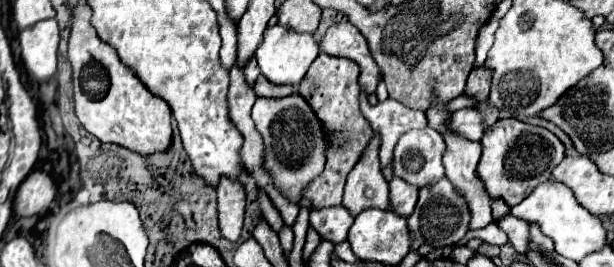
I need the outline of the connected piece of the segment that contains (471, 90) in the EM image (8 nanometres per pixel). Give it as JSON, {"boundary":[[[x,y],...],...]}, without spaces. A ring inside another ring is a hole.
{"boundary":[[[474,69],[470,73],[470,77],[468,77],[464,95],[476,99],[478,105],[486,103],[488,101],[488,93],[490,93],[490,77],[492,77],[490,69]]]}

